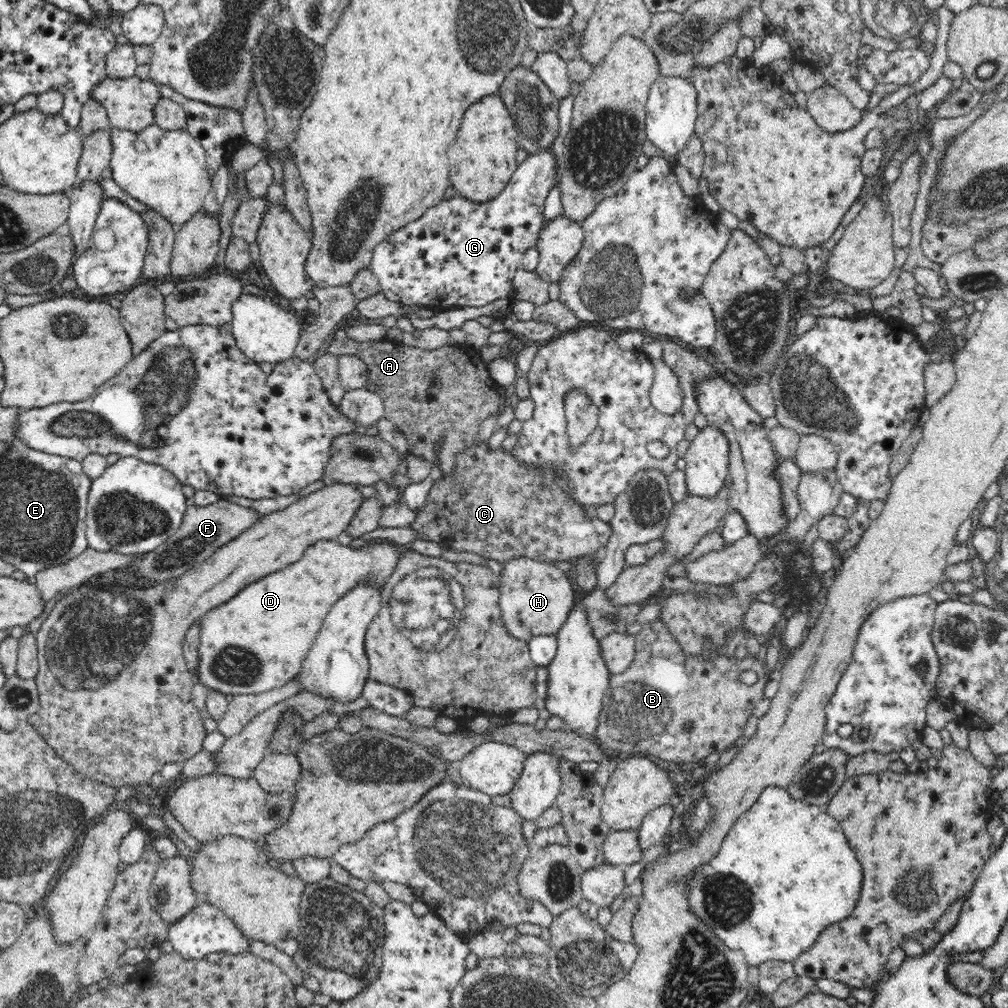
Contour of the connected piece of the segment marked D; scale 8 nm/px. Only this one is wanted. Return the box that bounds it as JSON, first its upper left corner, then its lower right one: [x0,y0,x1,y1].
[196,540,400,697]

